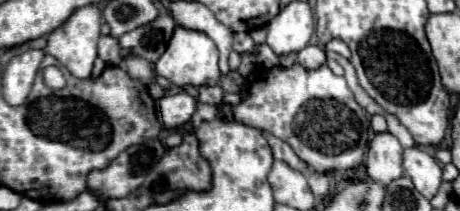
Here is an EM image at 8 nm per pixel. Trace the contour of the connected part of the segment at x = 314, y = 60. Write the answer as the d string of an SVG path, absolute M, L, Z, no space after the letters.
M310 44L310 46L306 46L304 50L300 50L298 62L300 62L304 68L314 70L314 68L318 68L318 66L324 64L324 50L322 50L320 46Z

